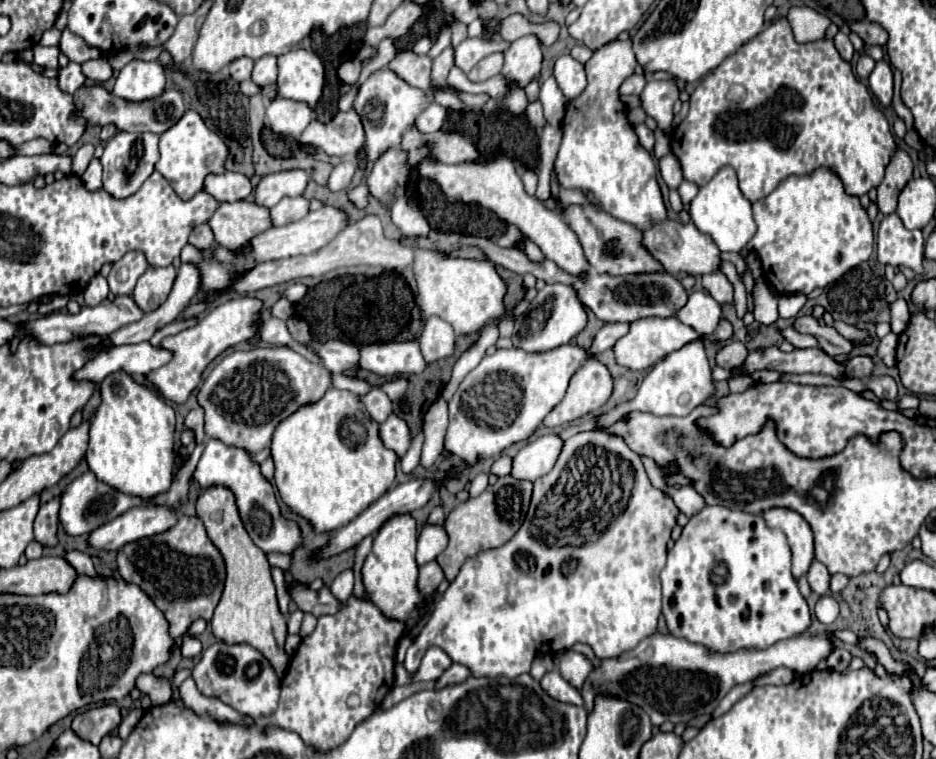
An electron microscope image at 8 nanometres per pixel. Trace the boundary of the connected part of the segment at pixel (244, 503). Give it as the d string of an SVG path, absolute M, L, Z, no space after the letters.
M211 438L203 450L203 456L197 464L197 470L193 474L199 488L211 488L211 486L223 486L235 494L235 504L239 510L239 516L243 520L243 526L251 540L263 550L263 552L293 552L301 544L301 532L299 528L293 528L279 512L275 492L271 482L261 474L259 464L253 460L253 456L235 446L225 446L221 440Z

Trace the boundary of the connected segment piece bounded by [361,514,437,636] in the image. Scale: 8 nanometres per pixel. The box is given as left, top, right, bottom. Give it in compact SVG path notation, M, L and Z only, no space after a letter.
M409 514L395 516L387 524L383 524L383 528L375 534L373 548L361 568L367 600L373 602L383 616L403 622L405 624L403 636L411 634L411 630L423 620L423 616L429 612L431 604L437 598L437 594L427 596L417 588L419 568L415 562L415 544L417 544L415 520Z

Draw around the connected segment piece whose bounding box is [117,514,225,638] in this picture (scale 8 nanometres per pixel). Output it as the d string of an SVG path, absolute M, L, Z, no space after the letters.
M183 514L175 528L159 536L125 544L117 554L117 568L123 580L139 584L165 612L173 638L181 638L195 618L205 618L209 622L225 586L225 560L221 552L209 540L203 522Z

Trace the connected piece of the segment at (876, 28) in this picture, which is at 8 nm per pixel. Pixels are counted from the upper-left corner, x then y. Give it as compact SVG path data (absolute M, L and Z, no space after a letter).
M861 20L861 22L849 22L849 26L855 34L859 34L859 38L867 46L885 46L887 44L889 36L879 24L873 24L869 20Z

